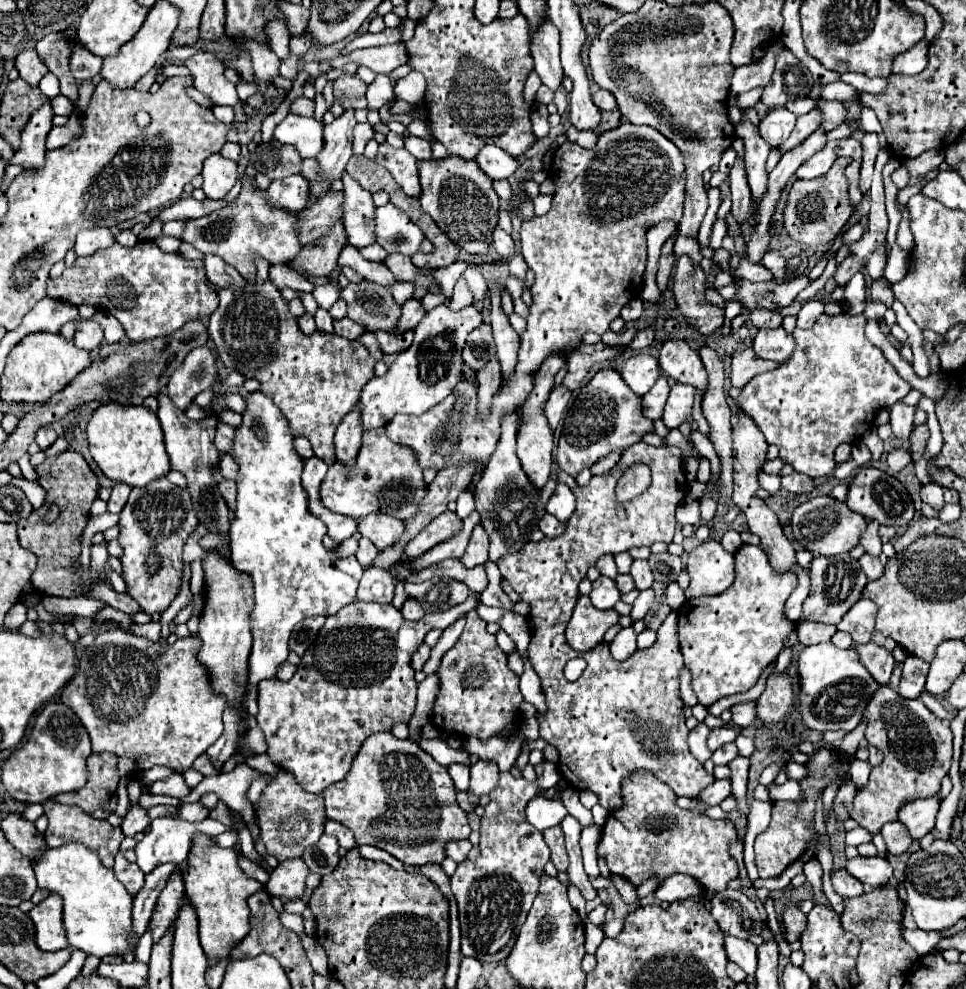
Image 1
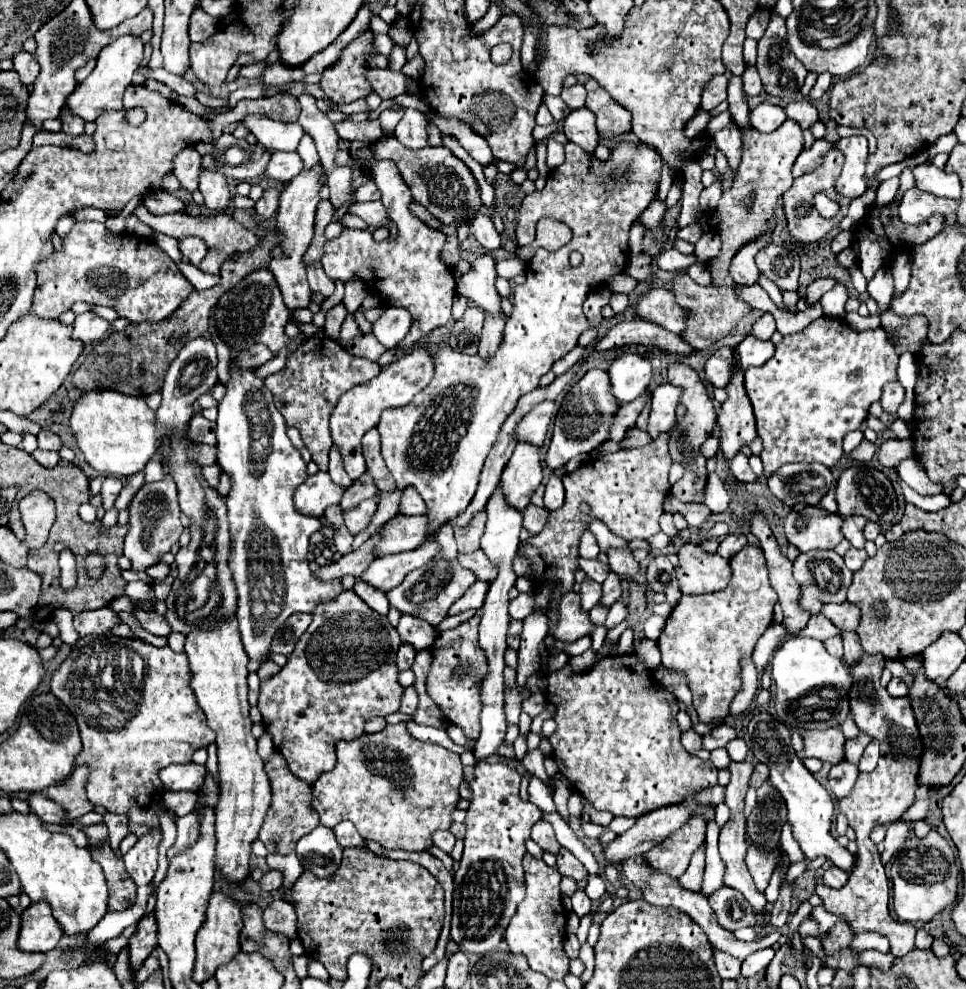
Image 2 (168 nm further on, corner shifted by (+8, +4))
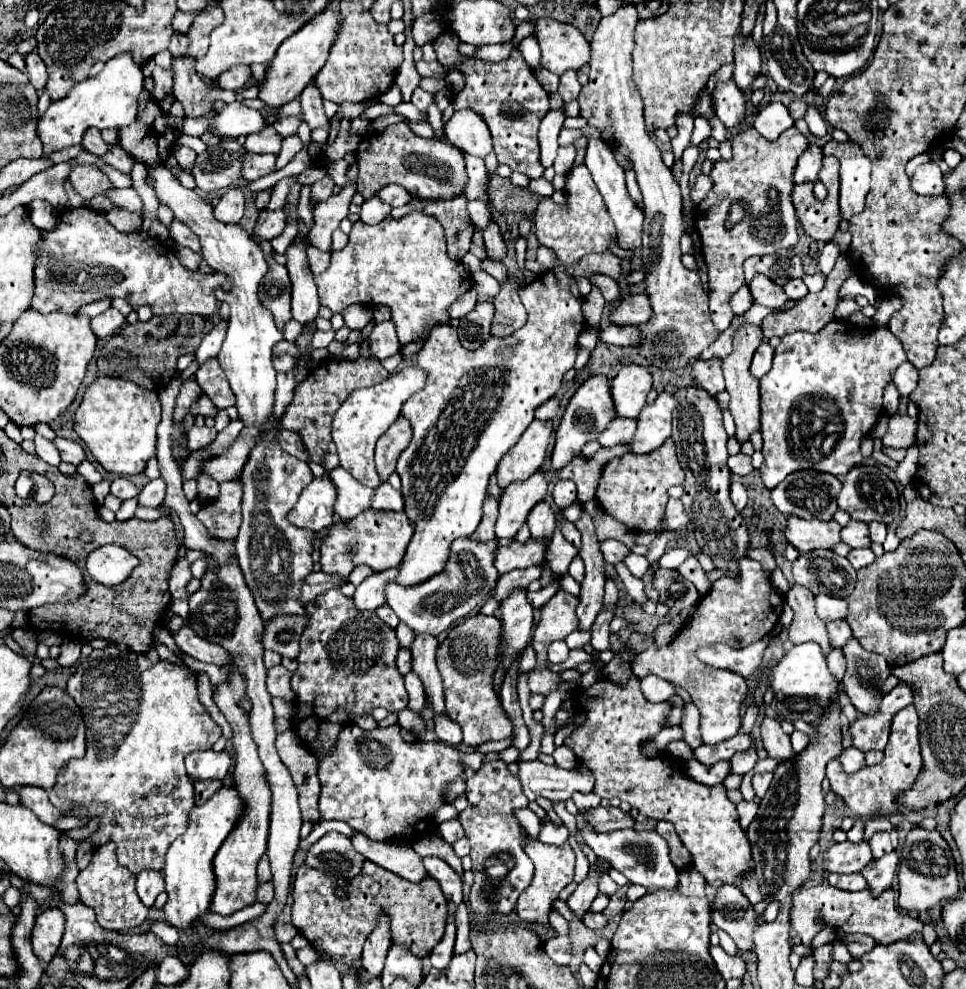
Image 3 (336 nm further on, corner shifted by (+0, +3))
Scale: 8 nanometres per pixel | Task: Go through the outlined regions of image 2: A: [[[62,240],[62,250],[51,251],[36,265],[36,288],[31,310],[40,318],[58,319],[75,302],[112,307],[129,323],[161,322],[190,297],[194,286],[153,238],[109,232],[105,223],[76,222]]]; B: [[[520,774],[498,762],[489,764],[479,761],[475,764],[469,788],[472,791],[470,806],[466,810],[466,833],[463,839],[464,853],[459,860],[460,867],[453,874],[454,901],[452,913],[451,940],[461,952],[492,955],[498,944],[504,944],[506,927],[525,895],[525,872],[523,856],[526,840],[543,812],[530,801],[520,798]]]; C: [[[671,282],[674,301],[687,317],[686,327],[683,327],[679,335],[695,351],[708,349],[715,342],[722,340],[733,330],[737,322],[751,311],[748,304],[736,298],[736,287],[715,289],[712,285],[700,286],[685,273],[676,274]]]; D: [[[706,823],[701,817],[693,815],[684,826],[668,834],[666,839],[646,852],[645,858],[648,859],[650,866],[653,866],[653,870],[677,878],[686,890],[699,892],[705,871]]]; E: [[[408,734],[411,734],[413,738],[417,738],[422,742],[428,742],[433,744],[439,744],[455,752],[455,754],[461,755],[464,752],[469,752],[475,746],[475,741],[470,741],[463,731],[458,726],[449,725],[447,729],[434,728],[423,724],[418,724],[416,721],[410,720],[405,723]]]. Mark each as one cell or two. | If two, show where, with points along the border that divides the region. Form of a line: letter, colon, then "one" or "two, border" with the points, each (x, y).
A: one
B: one
C: one
D: two, border (704, 844), (691, 856), (689, 864), (677, 879)
E: two, border (447, 729), (447, 734), (456, 743), (467, 746), (470, 749)

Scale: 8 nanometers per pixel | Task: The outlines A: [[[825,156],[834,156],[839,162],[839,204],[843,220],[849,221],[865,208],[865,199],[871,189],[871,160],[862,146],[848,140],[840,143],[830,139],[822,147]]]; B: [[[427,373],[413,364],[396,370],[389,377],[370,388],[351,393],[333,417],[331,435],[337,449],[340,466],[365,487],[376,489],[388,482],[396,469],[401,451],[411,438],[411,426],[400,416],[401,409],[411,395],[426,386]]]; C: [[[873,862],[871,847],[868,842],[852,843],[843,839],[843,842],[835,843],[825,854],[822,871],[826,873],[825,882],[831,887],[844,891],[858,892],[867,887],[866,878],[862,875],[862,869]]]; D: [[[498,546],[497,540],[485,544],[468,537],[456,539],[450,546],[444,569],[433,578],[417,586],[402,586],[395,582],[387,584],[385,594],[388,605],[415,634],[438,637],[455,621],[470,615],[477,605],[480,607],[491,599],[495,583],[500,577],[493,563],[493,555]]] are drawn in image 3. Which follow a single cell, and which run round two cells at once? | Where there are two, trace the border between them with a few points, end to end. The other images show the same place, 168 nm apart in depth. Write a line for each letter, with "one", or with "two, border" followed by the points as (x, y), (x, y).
A: one
B: two, border (399, 415), (375, 442), (374, 465), (381, 483)
C: two, border (860, 872), (843, 872), (826, 873)
D: one

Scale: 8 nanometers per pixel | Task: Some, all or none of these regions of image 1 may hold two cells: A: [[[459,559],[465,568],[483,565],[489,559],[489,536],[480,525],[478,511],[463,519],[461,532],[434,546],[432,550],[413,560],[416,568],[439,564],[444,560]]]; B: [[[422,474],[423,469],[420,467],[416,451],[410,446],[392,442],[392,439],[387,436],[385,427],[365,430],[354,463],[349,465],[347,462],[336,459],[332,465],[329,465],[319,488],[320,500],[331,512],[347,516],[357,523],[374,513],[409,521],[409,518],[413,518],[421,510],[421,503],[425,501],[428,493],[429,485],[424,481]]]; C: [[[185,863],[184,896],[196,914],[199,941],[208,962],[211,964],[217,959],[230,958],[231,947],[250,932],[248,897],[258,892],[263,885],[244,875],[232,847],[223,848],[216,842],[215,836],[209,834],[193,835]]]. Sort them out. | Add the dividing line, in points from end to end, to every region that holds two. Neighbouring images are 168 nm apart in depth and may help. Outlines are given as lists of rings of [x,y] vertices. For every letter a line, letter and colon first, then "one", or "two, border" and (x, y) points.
A: two, border (479, 523), (471, 530), (465, 549), (459, 559)
B: one
C: one

